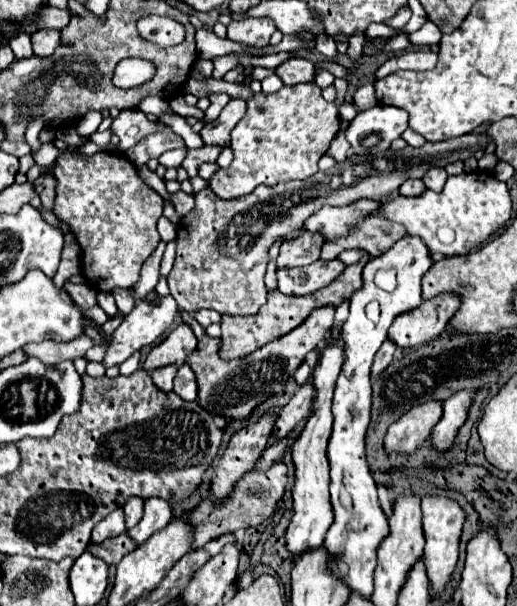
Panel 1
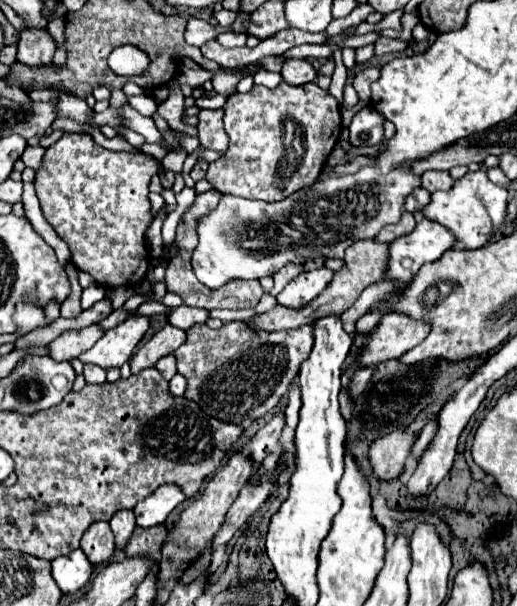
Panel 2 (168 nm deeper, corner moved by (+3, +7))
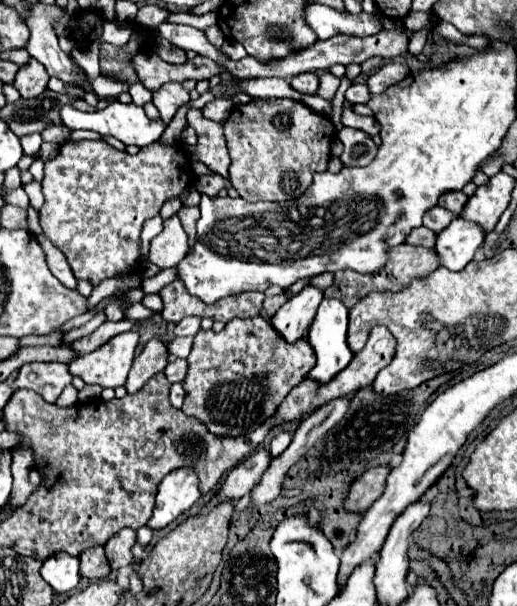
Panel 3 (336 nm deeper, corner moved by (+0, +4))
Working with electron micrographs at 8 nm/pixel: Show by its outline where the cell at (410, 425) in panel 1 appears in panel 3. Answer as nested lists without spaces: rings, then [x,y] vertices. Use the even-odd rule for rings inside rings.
[[[388,467],[368,469],[360,479],[356,479],[356,483],[352,483],[342,507],[352,513],[364,513],[380,497],[380,493],[384,493],[388,473]]]

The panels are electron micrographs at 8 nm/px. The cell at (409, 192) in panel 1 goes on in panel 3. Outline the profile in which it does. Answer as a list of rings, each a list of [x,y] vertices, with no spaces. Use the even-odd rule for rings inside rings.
[[[436,207],[436,209],[430,209],[426,215],[424,215],[424,227],[432,229],[434,233],[440,233],[442,229],[446,229],[452,221],[452,213],[448,213],[448,209],[444,207]]]

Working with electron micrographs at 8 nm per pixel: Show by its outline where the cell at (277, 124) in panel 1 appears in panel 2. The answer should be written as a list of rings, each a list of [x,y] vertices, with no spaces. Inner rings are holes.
[[[281,82],[277,88],[253,86],[245,94],[231,94],[223,106],[225,110],[225,132],[229,134],[229,148],[223,158],[211,162],[205,174],[205,180],[223,194],[233,194],[241,198],[275,202],[291,196],[303,186],[311,184],[319,170],[325,166],[327,156],[341,136],[341,114],[339,102],[329,92],[321,90],[315,82],[305,86],[291,86]]]

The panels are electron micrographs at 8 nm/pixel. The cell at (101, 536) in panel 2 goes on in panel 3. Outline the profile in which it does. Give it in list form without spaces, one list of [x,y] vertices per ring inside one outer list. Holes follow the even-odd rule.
[[[104,547],[86,549],[78,559],[80,559],[80,577],[98,581],[98,579],[106,579],[110,575],[108,561],[104,561]]]

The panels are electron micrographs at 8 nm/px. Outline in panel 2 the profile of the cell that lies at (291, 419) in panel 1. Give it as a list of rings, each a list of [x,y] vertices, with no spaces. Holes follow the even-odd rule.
[[[283,410],[275,412],[273,418],[255,434],[255,438],[251,438],[249,442],[249,456],[253,458],[253,462],[263,462],[267,454],[271,454],[277,448],[277,442],[281,438],[281,432],[285,428],[285,414]]]

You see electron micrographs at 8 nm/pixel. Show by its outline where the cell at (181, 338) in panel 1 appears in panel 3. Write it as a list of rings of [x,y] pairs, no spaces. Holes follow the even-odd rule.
[[[150,339],[146,343],[146,347],[142,349],[142,353],[138,357],[134,357],[132,369],[128,373],[128,381],[126,381],[126,391],[128,393],[136,393],[140,391],[140,387],[154,377],[158,371],[162,371],[168,363],[168,349],[160,339]]]

